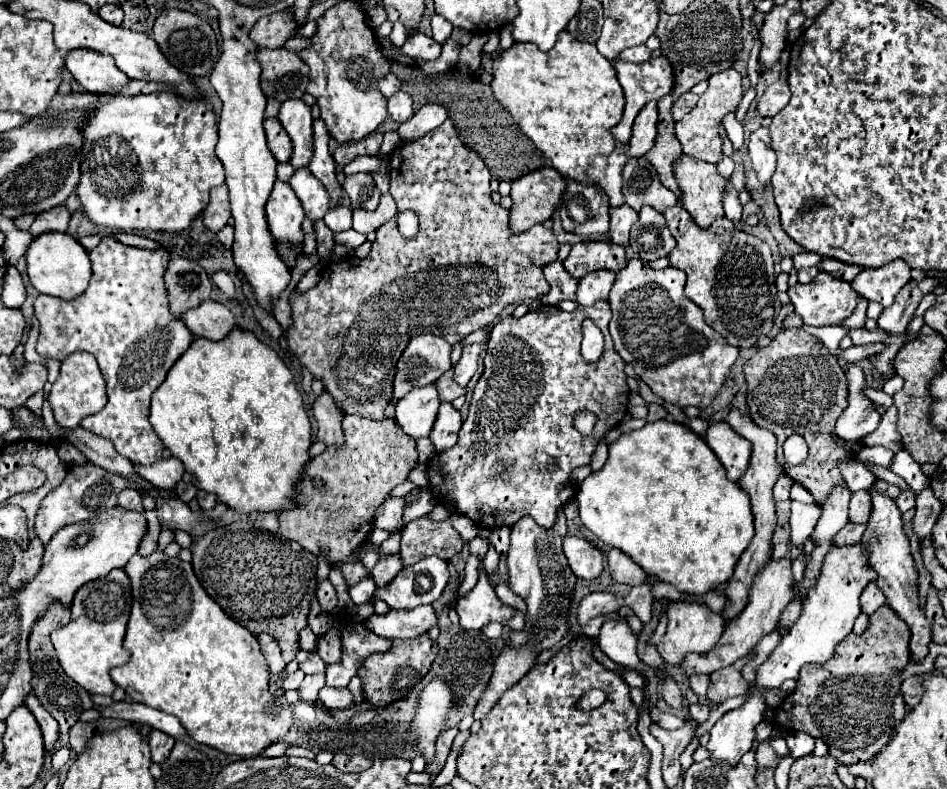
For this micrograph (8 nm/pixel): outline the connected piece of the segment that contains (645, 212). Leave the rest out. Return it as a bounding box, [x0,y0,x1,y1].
[629,206,675,262]

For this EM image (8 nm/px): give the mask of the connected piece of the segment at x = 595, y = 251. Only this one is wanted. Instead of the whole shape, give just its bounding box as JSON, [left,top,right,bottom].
[563,242,625,278]

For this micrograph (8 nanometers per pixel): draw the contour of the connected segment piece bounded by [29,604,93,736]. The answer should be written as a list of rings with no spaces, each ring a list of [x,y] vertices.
[[[53,604],[47,614],[35,624],[33,632],[31,632],[31,638],[29,638],[29,652],[31,652],[31,664],[33,664],[33,692],[37,694],[39,702],[49,710],[49,714],[59,722],[59,734],[65,736],[69,732],[69,728],[77,722],[77,716],[83,712],[83,710],[89,710],[93,708],[93,702],[91,702],[91,694],[87,690],[83,690],[79,684],[75,684],[71,678],[65,676],[65,672],[61,670],[59,666],[59,660],[55,658],[55,650],[53,650],[53,644],[49,640],[49,634],[55,630],[55,628],[61,628],[69,622],[71,618],[71,612],[69,608],[61,606],[61,604]]]

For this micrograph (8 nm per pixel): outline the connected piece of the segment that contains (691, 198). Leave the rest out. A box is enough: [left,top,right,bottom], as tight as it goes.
[675,156,727,228]

